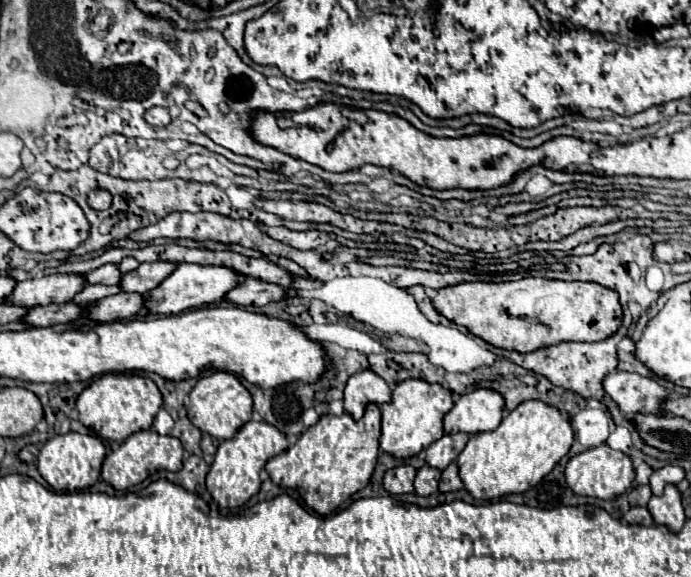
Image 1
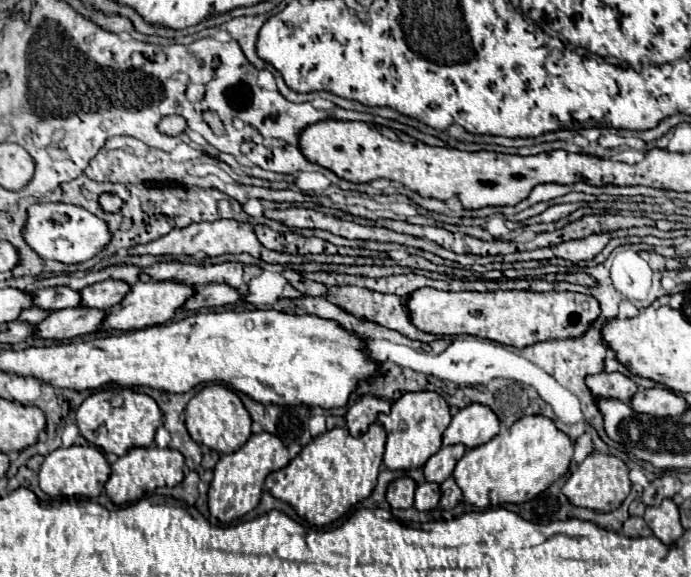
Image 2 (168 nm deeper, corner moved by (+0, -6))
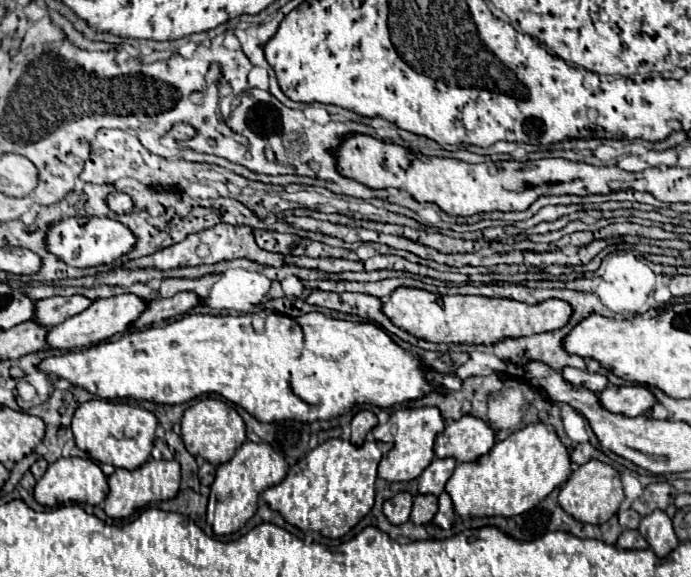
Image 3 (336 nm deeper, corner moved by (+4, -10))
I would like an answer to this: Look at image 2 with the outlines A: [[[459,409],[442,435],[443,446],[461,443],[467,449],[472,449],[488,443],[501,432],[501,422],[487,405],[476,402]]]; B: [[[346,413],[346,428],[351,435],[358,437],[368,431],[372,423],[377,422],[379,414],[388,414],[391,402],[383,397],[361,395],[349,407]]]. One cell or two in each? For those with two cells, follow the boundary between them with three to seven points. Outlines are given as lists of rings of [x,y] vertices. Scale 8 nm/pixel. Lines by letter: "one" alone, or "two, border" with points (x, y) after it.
A: one
B: one

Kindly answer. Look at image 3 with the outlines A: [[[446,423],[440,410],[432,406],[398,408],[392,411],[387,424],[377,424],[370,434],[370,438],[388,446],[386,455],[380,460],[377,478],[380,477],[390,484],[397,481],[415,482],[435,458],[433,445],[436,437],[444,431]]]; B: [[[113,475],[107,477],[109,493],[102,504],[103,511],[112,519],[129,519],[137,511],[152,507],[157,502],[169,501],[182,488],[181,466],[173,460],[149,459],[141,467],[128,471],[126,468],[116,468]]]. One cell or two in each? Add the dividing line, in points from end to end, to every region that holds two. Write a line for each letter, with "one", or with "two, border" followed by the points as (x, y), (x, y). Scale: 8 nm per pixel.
A: one
B: one

